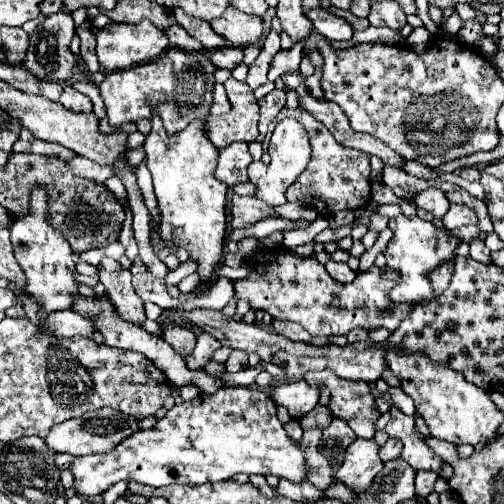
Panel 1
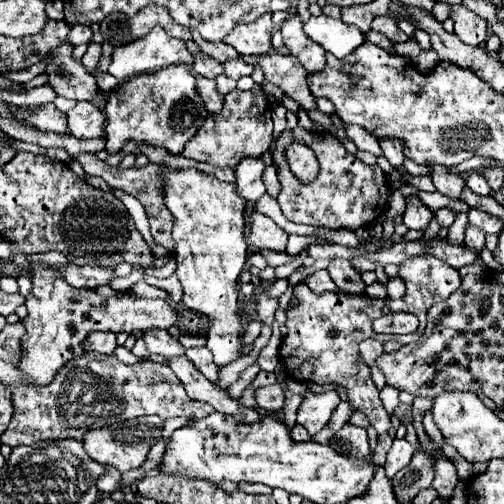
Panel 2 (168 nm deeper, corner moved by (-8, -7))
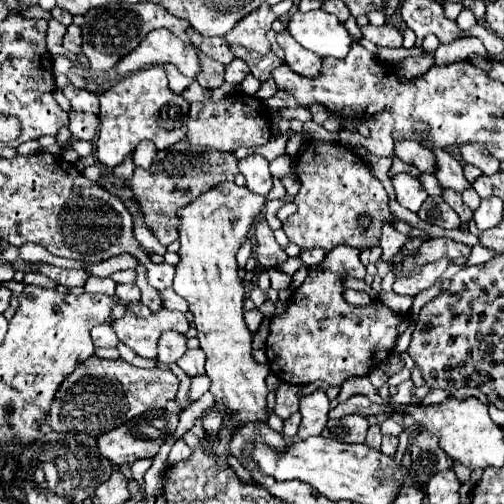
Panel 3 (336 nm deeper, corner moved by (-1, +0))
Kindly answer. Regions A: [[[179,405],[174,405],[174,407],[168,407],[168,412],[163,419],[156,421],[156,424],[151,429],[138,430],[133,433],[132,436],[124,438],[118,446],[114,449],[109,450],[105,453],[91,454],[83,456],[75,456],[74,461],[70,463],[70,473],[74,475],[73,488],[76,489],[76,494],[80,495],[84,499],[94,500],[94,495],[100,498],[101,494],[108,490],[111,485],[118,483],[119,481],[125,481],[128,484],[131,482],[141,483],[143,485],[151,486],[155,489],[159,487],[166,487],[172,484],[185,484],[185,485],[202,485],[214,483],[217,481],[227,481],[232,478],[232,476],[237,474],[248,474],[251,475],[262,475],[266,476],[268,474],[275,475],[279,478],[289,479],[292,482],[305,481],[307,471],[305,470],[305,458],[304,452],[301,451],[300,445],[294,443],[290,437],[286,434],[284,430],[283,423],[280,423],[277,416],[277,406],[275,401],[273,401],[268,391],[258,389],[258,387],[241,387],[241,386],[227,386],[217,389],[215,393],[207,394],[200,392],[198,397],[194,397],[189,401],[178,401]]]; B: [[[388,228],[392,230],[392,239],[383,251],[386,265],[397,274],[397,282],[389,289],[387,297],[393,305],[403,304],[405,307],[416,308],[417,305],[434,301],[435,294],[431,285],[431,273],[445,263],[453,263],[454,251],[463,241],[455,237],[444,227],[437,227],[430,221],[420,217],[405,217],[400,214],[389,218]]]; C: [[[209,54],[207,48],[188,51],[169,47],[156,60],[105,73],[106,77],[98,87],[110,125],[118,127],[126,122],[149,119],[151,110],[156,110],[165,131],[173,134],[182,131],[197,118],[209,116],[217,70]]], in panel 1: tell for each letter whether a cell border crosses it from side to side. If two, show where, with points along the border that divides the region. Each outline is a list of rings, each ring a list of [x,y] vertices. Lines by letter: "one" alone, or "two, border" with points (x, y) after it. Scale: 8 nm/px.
A: one
B: one
C: one

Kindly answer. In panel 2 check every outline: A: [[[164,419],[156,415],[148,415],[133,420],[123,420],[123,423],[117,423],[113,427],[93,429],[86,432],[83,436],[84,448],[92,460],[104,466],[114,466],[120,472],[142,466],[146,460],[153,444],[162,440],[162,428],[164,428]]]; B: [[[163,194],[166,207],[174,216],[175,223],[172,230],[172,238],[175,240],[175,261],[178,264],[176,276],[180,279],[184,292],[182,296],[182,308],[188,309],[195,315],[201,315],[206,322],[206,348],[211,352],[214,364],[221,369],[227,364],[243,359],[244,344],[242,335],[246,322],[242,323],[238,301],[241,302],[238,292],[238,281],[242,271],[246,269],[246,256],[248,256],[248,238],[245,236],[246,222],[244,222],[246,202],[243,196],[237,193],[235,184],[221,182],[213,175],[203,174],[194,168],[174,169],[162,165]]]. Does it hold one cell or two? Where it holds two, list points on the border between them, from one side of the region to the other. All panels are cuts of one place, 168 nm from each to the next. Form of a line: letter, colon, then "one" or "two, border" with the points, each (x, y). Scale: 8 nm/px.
A: one
B: one

